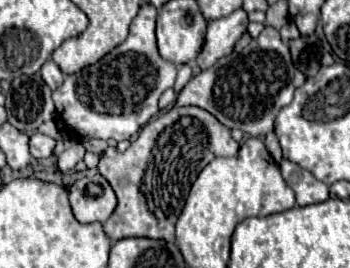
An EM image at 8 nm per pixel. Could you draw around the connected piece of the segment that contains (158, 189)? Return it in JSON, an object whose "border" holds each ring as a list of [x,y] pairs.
{"border":[[[173,106],[159,118],[151,120],[147,126],[143,126],[139,138],[123,152],[119,154],[115,148],[109,148],[107,154],[101,156],[99,162],[99,174],[107,178],[111,188],[117,194],[119,206],[111,214],[111,218],[105,222],[105,234],[111,238],[111,242],[123,240],[123,238],[155,238],[155,240],[175,240],[175,222],[183,210],[185,198],[189,194],[191,184],[195,182],[197,174],[217,156],[235,156],[239,150],[239,144],[231,138],[231,132],[207,110],[199,110],[197,106]]]}

